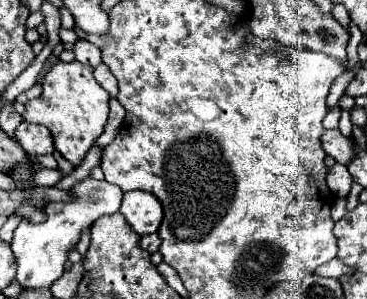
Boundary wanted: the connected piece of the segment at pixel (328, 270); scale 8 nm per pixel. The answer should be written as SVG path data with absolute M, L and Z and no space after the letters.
M335 257L335 259L331 259L329 263L321 265L315 273L321 275L321 277L341 277L343 273L349 273L349 271L351 271L351 269L347 269L347 265L343 265L343 261L339 261L339 259Z

